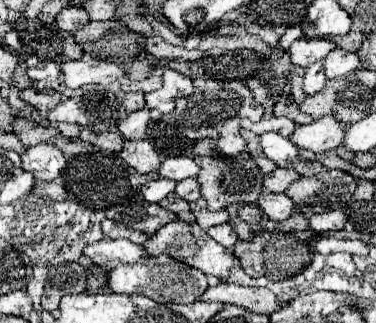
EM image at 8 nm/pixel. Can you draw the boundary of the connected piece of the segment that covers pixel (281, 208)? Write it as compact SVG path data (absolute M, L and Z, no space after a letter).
M264 192L262 198L258 200L258 206L264 210L264 214L276 222L290 218L290 214L294 210L292 204L294 202L290 202L290 198L286 198L286 194L274 194L274 192Z

